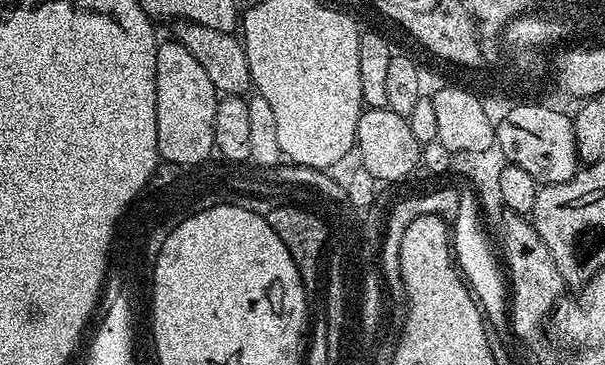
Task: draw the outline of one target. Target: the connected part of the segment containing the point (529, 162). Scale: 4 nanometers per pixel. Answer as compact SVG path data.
M515 105L495 126L498 152L507 156L510 164L529 171L540 186L565 183L580 168L581 162L575 142L575 122L559 109L547 105Z

